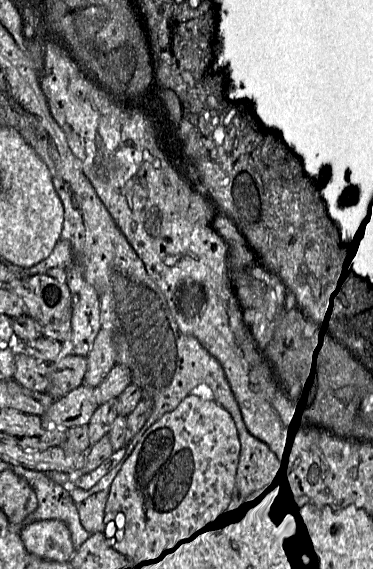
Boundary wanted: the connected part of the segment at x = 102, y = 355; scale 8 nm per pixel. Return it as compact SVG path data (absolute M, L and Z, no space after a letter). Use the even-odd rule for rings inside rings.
M101 328L86 358L87 371L83 384L96 387L117 365L116 350L109 331Z

